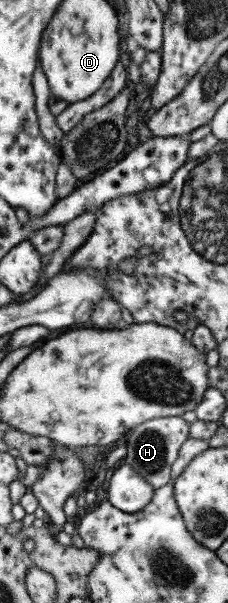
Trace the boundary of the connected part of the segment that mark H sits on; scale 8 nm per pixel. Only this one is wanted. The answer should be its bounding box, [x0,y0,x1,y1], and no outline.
[122,416,188,489]

